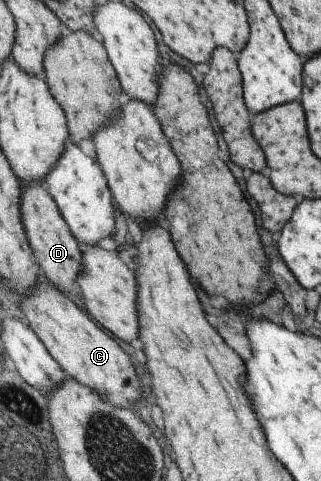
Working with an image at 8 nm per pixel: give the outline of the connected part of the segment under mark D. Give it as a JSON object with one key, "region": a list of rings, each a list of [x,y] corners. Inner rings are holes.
{"region":[[[29,183],[21,196],[21,217],[28,237],[33,258],[40,265],[41,272],[51,285],[57,287],[70,300],[79,302],[77,278],[83,271],[82,246],[71,233],[64,217],[60,214],[54,199],[43,184]]]}

